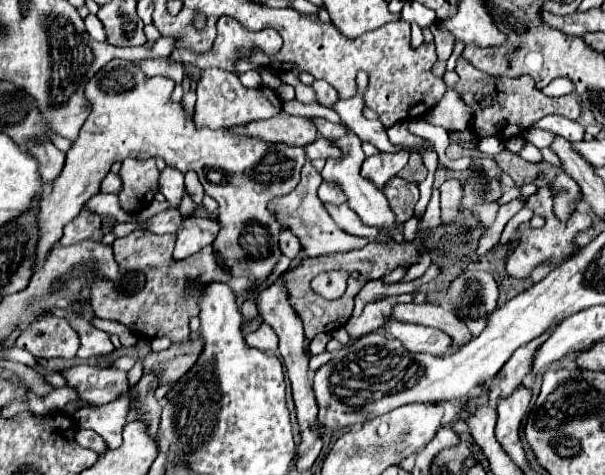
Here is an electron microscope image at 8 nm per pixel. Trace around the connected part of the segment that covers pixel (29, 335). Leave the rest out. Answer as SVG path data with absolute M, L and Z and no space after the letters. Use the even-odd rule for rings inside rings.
M42 315L22 332L16 345L38 359L72 359L76 357L76 351L80 347L80 337L66 319Z

